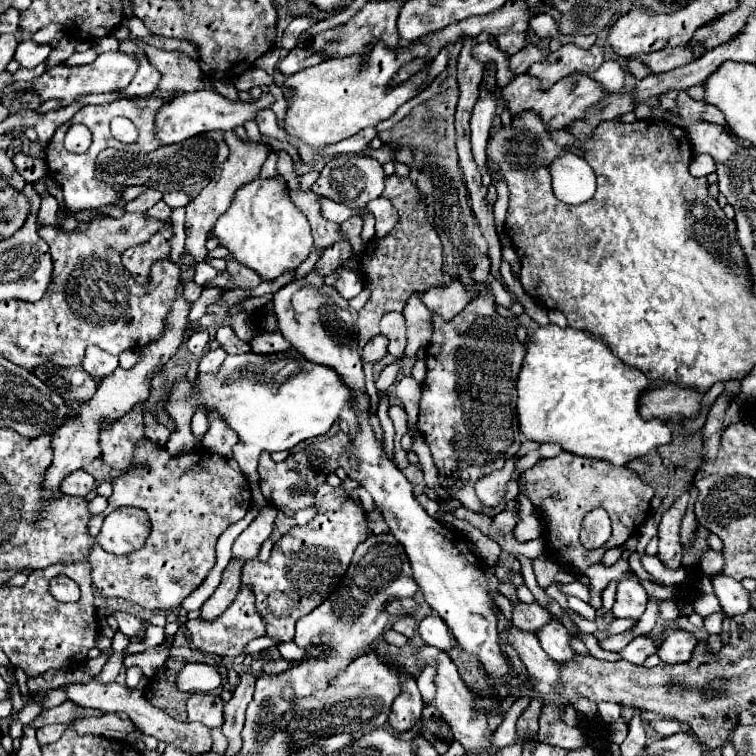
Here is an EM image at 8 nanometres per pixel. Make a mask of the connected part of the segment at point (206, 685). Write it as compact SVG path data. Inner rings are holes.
M186 665L176 677L176 687L188 693L206 693L216 689L220 683L220 673L210 665Z

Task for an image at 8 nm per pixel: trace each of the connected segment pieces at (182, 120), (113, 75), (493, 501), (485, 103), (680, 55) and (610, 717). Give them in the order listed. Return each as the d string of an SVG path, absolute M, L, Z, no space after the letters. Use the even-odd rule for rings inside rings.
M202 89L202 91L194 91L194 93L182 93L176 95L170 103L164 103L158 109L156 115L156 139L160 141L160 145L174 145L174 143L182 143L194 135L218 129L218 131L232 131L238 125L244 125L246 121L252 121L254 115L260 109L266 109L274 103L274 97L270 93L262 95L262 99L252 101L252 103L232 103L226 97L222 97L220 93L212 91L212 89Z
M114 51L114 53L100 53L98 59L90 65L76 65L76 67L66 67L66 65L58 65L52 69L46 69L40 77L34 79L32 91L42 99L56 99L60 101L60 107L68 107L74 101L78 101L84 95L92 95L92 93L110 93L110 91L118 91L118 89L126 89L134 77L138 69L138 61L126 53Z
M508 459L500 471L494 471L494 473L478 479L478 485L474 485L474 491L476 491L482 507L490 509L502 501L504 487L510 481L512 471L514 471L514 463L516 463L516 459Z
M480 89L480 99L474 105L472 111L472 121L470 121L470 129L472 129L472 153L474 153L474 161L478 163L478 167L484 171L486 169L486 143L488 143L488 135L490 135L490 127L492 127L492 117L496 113L498 107L498 97L490 91Z
M686 45L686 47L668 47L662 51L650 53L644 57L642 63L650 69L652 75L658 75L658 73L672 71L672 69L682 67L682 65L692 63L692 61L694 61L692 49L690 49L690 45Z
M598 703L598 709L600 709L600 715L602 715L604 723L608 723L608 725L614 723L622 713L622 707L616 705L616 703Z

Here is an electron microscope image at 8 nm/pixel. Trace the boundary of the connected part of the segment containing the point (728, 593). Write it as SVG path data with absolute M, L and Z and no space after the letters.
M724 573L712 575L710 577L712 585L714 585L714 595L718 597L724 613L728 617L734 615L744 615L750 607L748 607L748 597L750 593L742 587L742 583L738 583L732 577L726 577Z

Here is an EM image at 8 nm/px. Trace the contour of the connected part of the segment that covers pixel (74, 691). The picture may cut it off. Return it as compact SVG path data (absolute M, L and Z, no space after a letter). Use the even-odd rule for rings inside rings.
M94 679L88 685L66 685L66 693L68 693L70 701L80 703L82 707L100 709L104 713L124 711L130 717L130 721L144 735L156 737L158 741L162 741L166 745L172 745L172 747L176 747L176 749L180 749L180 751L184 751L188 755L202 755L202 753L208 753L212 749L212 737L210 737L210 729L206 725L202 725L202 723L180 723L180 721L172 719L164 711L160 711L154 705L150 705L142 691L130 691L126 685L118 685L118 683L102 685L98 679Z

